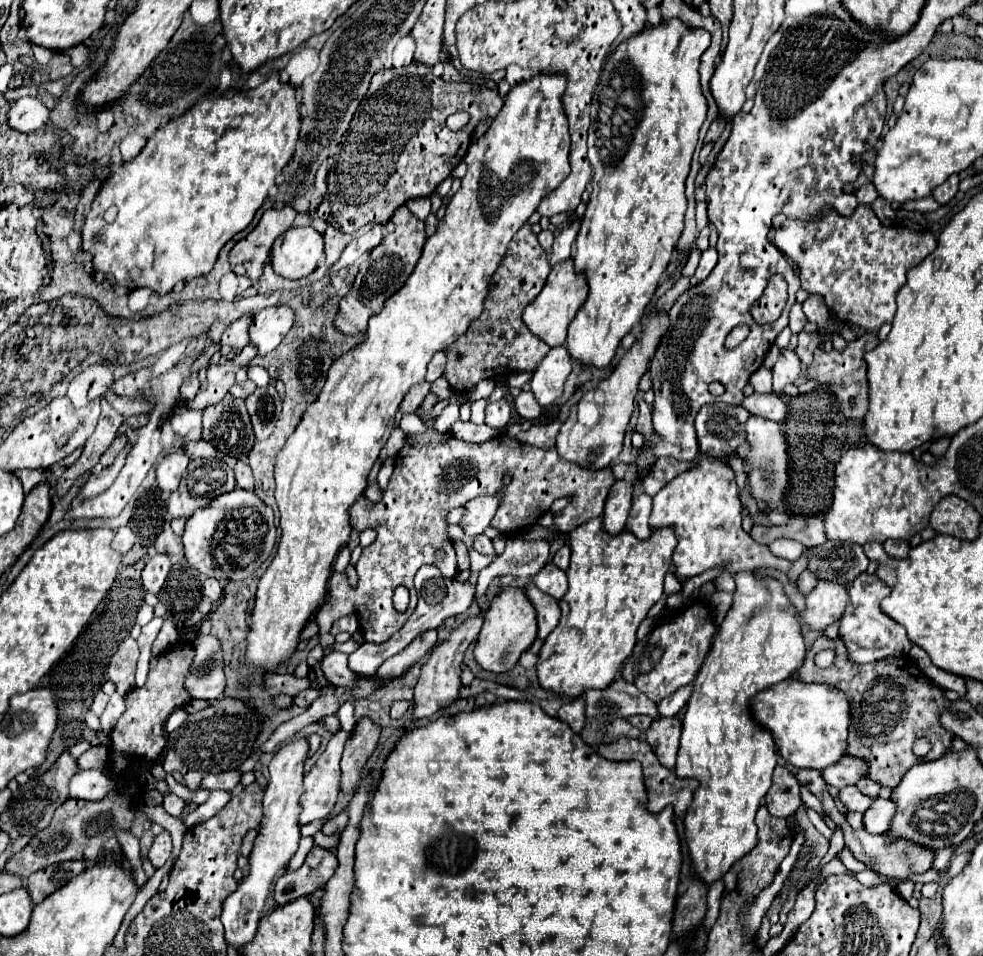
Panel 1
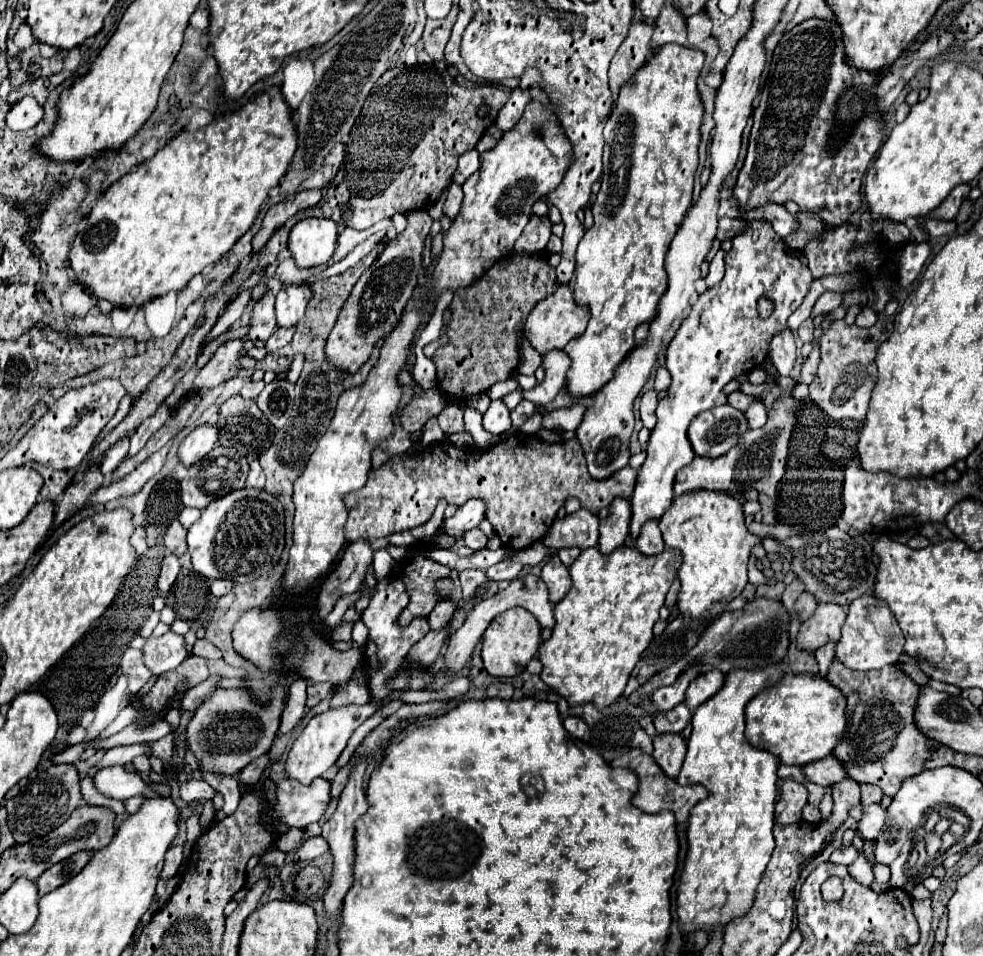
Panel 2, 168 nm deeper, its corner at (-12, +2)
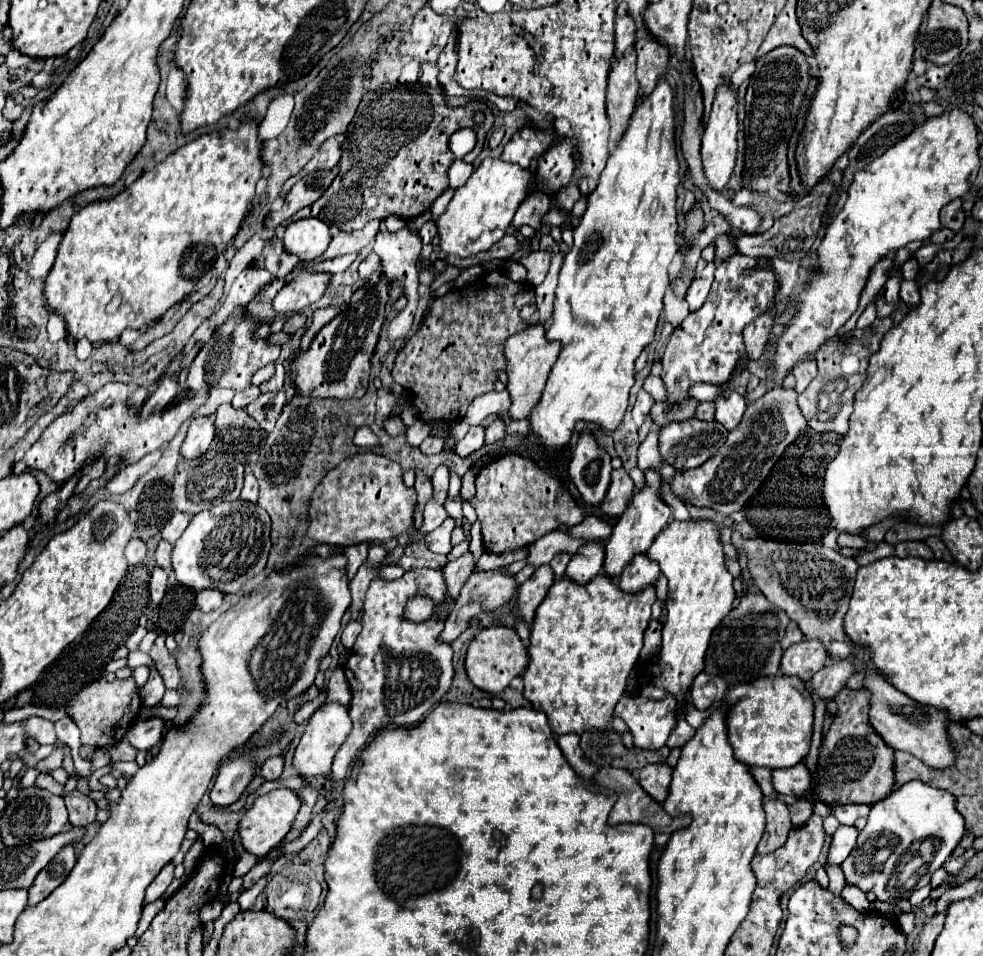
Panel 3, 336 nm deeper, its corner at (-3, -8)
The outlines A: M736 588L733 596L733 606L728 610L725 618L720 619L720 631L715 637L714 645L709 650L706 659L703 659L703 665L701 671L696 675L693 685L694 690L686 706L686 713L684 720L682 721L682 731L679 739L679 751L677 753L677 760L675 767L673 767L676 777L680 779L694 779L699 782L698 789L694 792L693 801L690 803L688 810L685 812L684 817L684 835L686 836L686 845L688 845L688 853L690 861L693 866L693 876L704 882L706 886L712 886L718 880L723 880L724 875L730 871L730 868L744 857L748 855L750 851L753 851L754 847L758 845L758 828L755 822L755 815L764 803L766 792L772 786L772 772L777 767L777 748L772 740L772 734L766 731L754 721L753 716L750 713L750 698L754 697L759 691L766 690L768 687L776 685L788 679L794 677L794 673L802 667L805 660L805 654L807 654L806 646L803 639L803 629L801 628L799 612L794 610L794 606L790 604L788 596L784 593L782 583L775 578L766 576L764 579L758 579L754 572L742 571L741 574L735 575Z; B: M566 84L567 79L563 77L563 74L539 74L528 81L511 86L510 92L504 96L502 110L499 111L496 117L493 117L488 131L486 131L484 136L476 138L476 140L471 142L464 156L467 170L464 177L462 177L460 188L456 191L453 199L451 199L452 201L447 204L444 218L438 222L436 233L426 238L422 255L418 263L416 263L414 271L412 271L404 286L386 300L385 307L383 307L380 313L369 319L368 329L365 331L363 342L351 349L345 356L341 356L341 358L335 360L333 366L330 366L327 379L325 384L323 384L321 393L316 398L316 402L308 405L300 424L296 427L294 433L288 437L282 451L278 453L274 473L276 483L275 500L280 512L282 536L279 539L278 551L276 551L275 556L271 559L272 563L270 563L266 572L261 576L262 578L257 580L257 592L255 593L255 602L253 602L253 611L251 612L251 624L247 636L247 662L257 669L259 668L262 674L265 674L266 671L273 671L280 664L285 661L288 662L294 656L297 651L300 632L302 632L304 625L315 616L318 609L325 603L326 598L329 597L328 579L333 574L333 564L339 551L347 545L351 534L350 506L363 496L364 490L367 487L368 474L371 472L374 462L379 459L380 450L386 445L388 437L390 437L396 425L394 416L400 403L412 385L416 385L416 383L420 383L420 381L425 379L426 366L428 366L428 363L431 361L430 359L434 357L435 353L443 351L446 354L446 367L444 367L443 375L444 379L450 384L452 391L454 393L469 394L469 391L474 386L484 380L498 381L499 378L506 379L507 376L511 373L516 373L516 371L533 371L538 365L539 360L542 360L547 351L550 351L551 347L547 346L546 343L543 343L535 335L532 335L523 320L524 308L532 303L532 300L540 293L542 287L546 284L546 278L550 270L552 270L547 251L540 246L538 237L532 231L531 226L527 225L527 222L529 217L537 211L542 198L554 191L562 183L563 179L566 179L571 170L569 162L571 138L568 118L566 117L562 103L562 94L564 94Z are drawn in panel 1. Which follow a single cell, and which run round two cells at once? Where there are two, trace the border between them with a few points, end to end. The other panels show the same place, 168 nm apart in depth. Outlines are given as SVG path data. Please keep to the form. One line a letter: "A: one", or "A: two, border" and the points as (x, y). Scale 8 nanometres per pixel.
A: one
B: two, border (526, 225), (509, 240), (500, 262), (490, 275), (483, 309), (444, 351)

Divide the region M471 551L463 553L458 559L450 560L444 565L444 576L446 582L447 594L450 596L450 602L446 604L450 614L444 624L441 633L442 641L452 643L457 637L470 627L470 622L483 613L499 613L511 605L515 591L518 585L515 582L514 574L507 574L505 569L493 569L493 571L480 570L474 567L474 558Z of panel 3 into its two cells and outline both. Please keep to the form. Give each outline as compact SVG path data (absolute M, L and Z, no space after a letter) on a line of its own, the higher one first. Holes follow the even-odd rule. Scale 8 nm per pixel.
M471 551L463 553L458 559L450 560L444 565L444 576L446 582L447 594L450 596L450 602L446 604L448 611L454 607L457 597L459 597L461 587L465 584L471 572L473 572L474 558Z
M475 567L473 572L470 573L468 579L461 587L459 597L454 602L454 607L450 610L448 619L444 624L444 629L441 633L442 641L452 643L457 637L470 627L470 622L483 613L496 612L499 613L503 609L507 609L511 605L515 591L517 591L518 585L515 582L514 574L507 574L505 569L493 569L493 571L480 570Z

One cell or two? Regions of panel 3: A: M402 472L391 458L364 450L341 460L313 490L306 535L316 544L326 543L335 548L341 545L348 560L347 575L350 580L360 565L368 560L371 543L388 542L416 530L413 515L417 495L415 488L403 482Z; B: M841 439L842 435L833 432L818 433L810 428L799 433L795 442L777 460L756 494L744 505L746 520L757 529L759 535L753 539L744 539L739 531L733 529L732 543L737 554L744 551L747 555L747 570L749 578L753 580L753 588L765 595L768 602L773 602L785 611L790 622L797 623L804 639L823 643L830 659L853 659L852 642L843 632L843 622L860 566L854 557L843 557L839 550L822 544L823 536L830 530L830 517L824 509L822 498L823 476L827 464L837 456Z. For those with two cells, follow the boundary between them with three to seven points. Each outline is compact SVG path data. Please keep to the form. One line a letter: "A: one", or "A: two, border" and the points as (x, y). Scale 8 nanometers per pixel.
A: two, border (370, 543), (363, 541), (342, 547)
B: two, border (758, 536), (783, 541), (821, 542)

